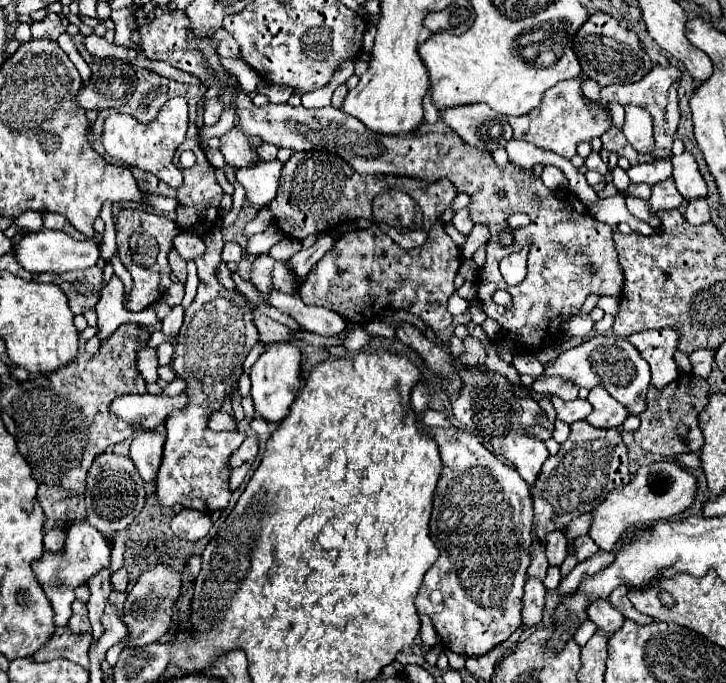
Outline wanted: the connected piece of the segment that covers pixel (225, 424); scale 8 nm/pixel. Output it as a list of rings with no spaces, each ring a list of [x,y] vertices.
[[[220,410],[210,414],[208,424],[210,424],[210,430],[234,430],[236,428],[234,418],[230,418],[226,412],[220,412]]]

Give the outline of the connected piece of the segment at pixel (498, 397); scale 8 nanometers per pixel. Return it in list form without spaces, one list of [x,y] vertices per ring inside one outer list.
[[[458,366],[458,374],[462,374],[462,394],[458,394],[454,402],[450,402],[454,418],[464,430],[472,432],[492,454],[498,454],[510,464],[514,464],[520,476],[532,486],[538,478],[544,460],[550,454],[540,438],[528,436],[526,428],[536,426],[536,418],[546,418],[546,412],[532,398],[532,392],[528,388],[522,386],[526,396],[520,398],[514,392],[514,384],[506,382],[506,378],[500,378],[498,374],[486,374],[486,370],[478,368],[466,370],[466,366]]]

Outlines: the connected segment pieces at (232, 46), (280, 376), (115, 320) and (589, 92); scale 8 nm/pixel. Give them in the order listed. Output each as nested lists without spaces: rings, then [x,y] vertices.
[[[221,28],[213,34],[214,40],[218,42],[218,54],[224,58],[238,58],[240,47],[229,33]]]
[[[288,342],[266,346],[264,354],[250,370],[250,380],[252,380],[252,400],[256,414],[270,424],[282,422],[288,416],[290,404],[294,402],[300,390],[300,350]]]
[[[116,276],[108,282],[104,288],[98,304],[96,304],[96,314],[98,314],[98,334],[100,340],[106,340],[120,324],[124,322],[136,322],[136,324],[146,324],[146,326],[156,326],[160,320],[156,318],[154,308],[148,308],[144,312],[126,312],[123,306],[124,285]]]
[[[582,73],[579,76],[582,78],[582,80],[584,80],[584,84],[582,85],[582,91],[584,92],[584,95],[590,100],[598,101],[601,90],[599,84],[596,81],[582,75]]]

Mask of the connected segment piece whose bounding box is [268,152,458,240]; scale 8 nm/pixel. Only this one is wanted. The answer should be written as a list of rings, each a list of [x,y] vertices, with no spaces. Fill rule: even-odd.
[[[294,152],[292,158],[284,164],[282,168],[282,178],[280,178],[280,188],[278,188],[278,194],[276,198],[268,204],[268,208],[274,212],[276,216],[276,226],[290,238],[298,238],[298,240],[304,240],[306,236],[310,234],[318,234],[318,232],[330,232],[330,230],[336,230],[338,226],[342,224],[348,224],[348,222],[354,222],[354,220],[368,220],[372,222],[372,200],[384,192],[384,190],[402,190],[402,192],[408,192],[412,194],[412,198],[418,202],[418,206],[422,208],[424,212],[424,224],[426,228],[432,226],[440,216],[442,212],[454,202],[458,190],[454,188],[454,184],[446,178],[438,180],[438,182],[426,182],[426,180],[416,180],[416,178],[408,178],[408,176],[364,176],[364,174],[358,174],[348,162],[344,162],[342,158],[338,156],[330,156],[328,152]]]

